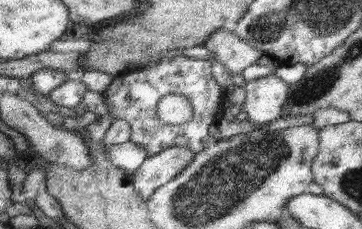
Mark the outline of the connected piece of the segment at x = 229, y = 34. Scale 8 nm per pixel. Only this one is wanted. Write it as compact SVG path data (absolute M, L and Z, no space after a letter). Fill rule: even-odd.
M226 22L208 37L205 46L210 50L213 58L230 73L240 75L244 73L246 67L257 63L265 53L238 37L233 32L236 26L237 22Z

